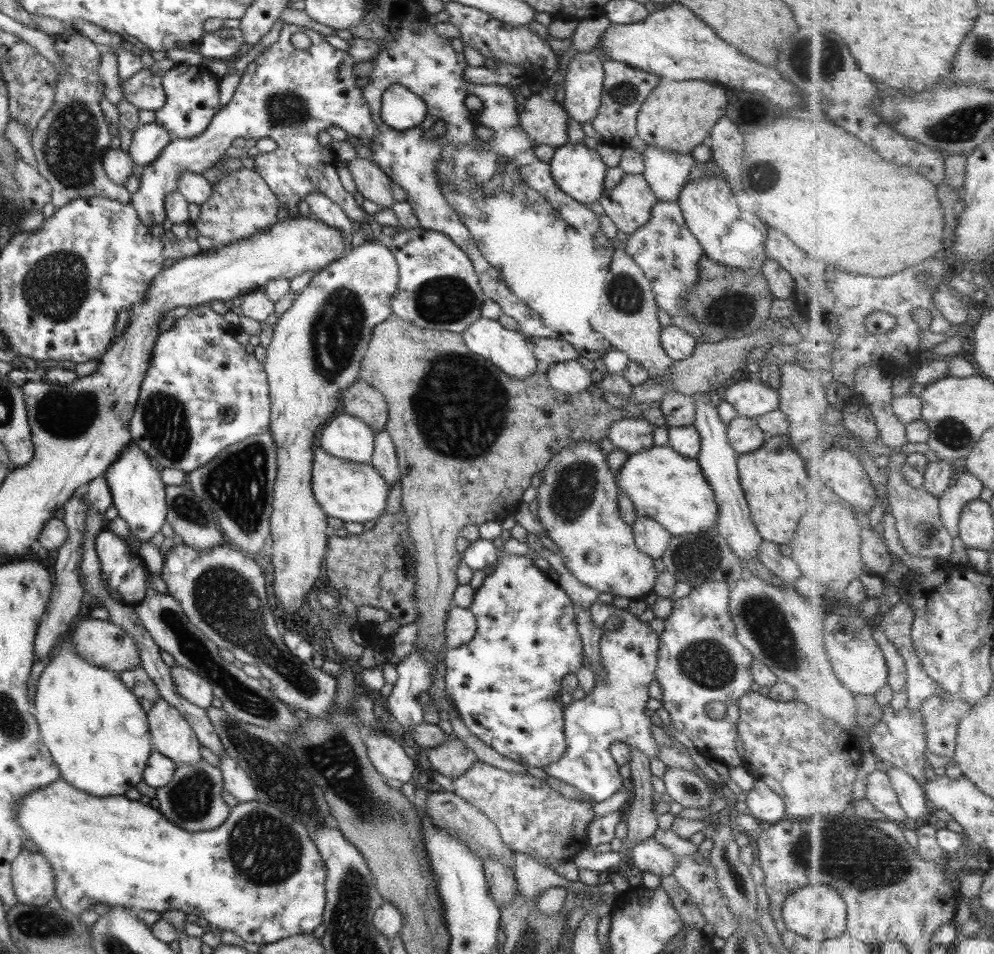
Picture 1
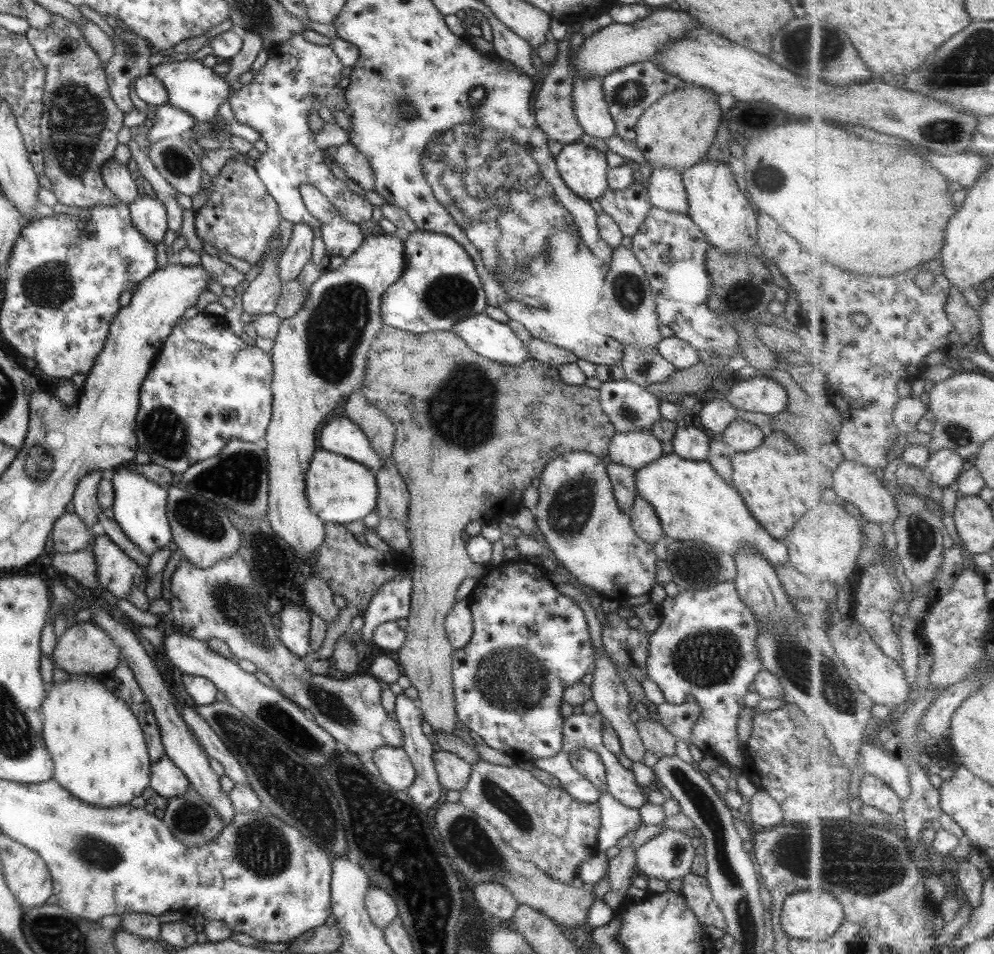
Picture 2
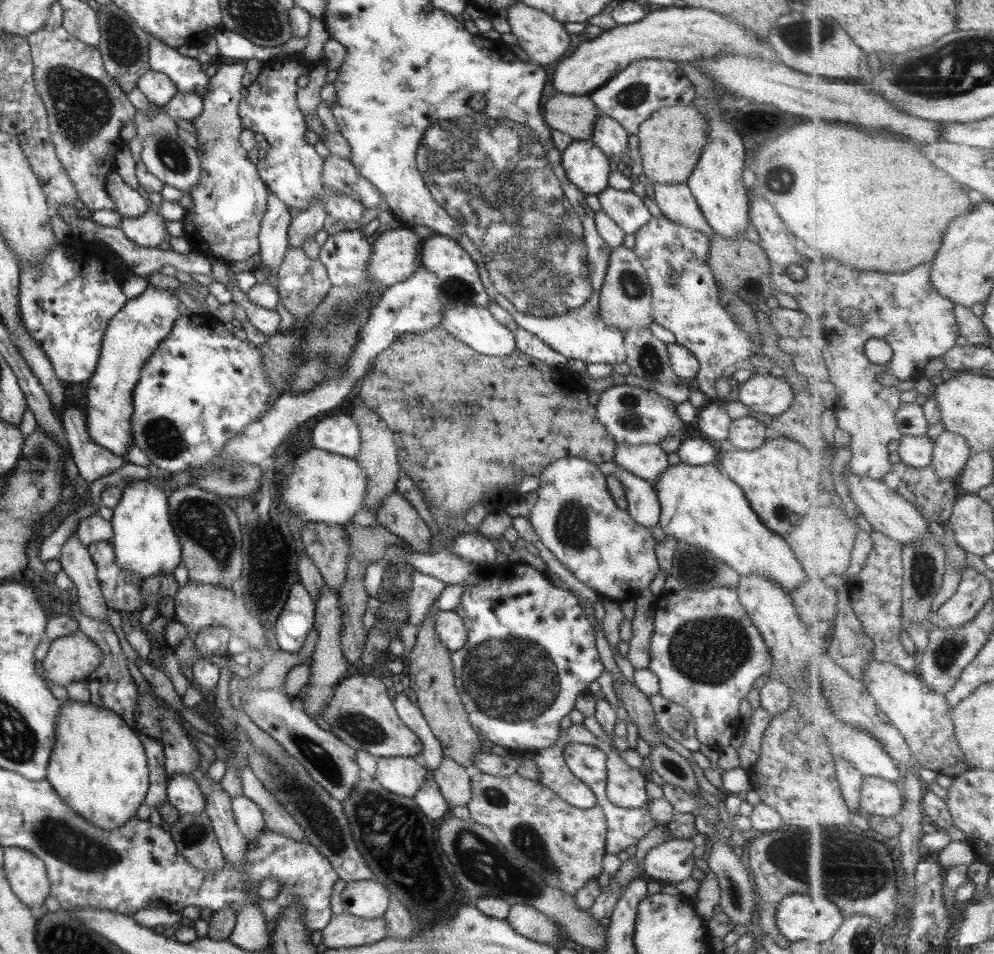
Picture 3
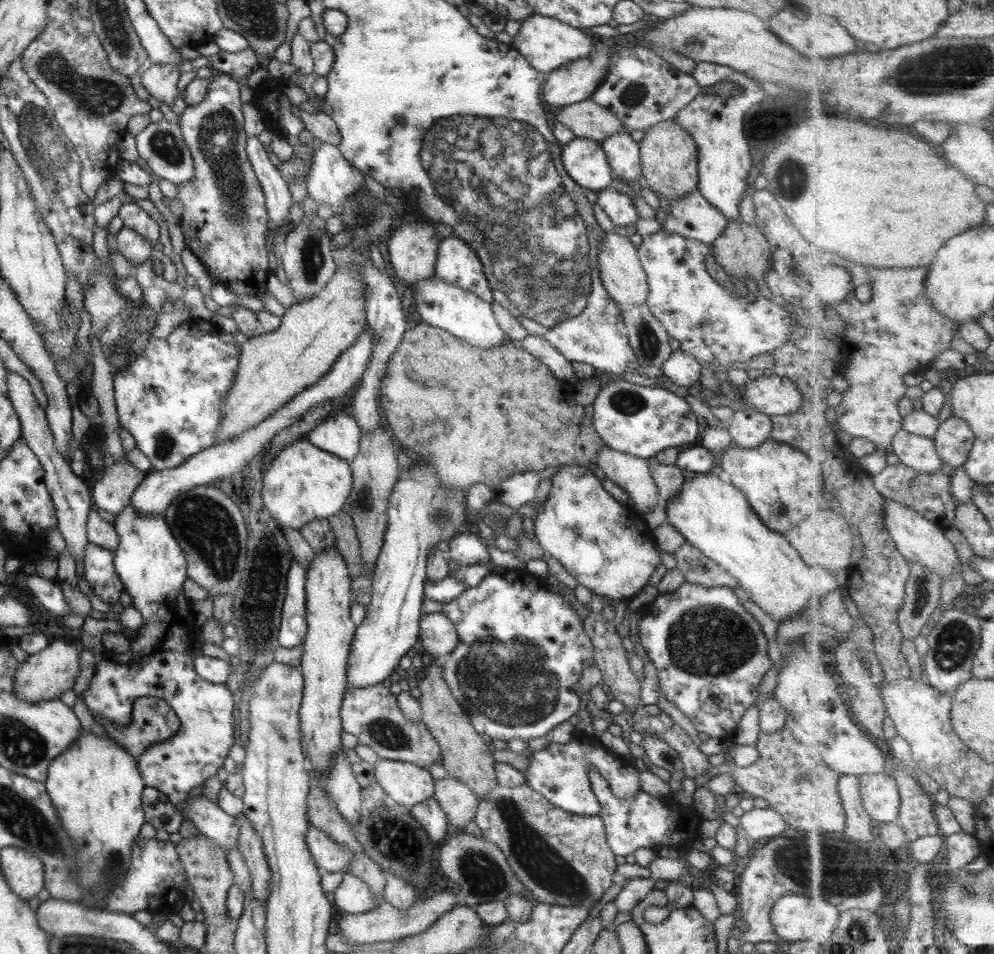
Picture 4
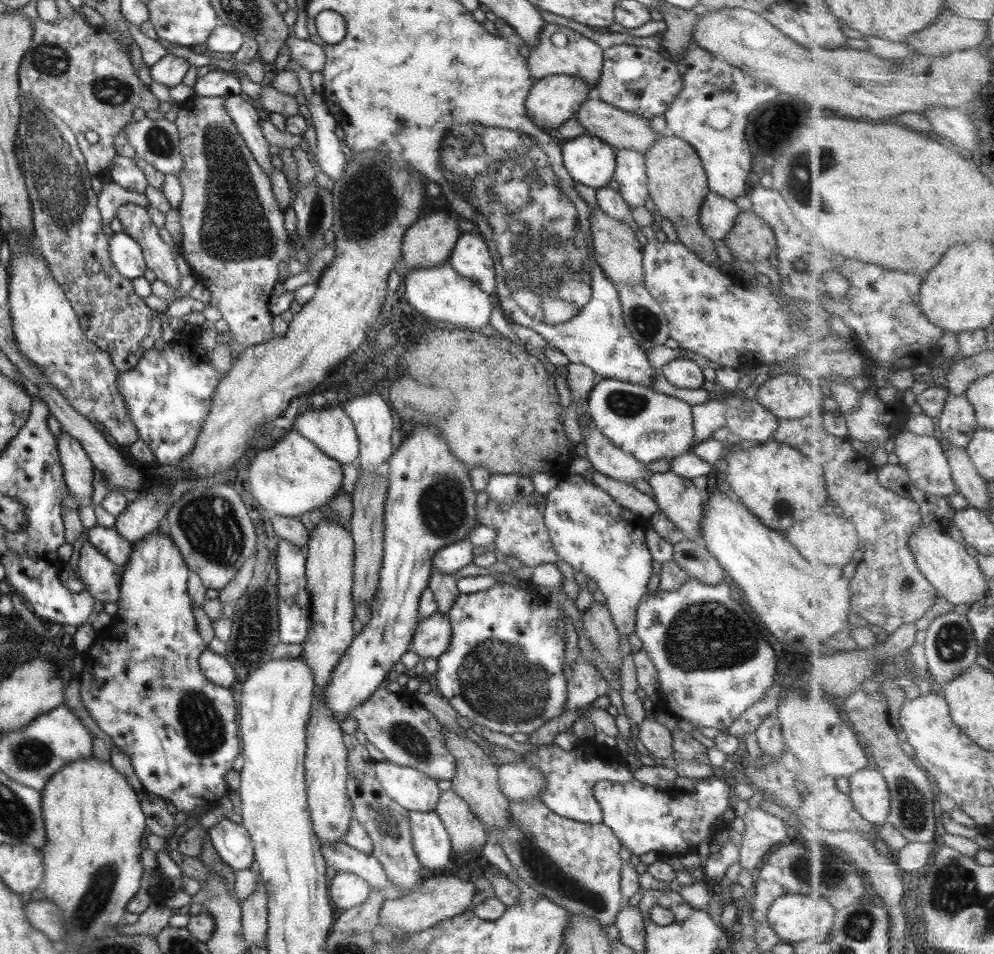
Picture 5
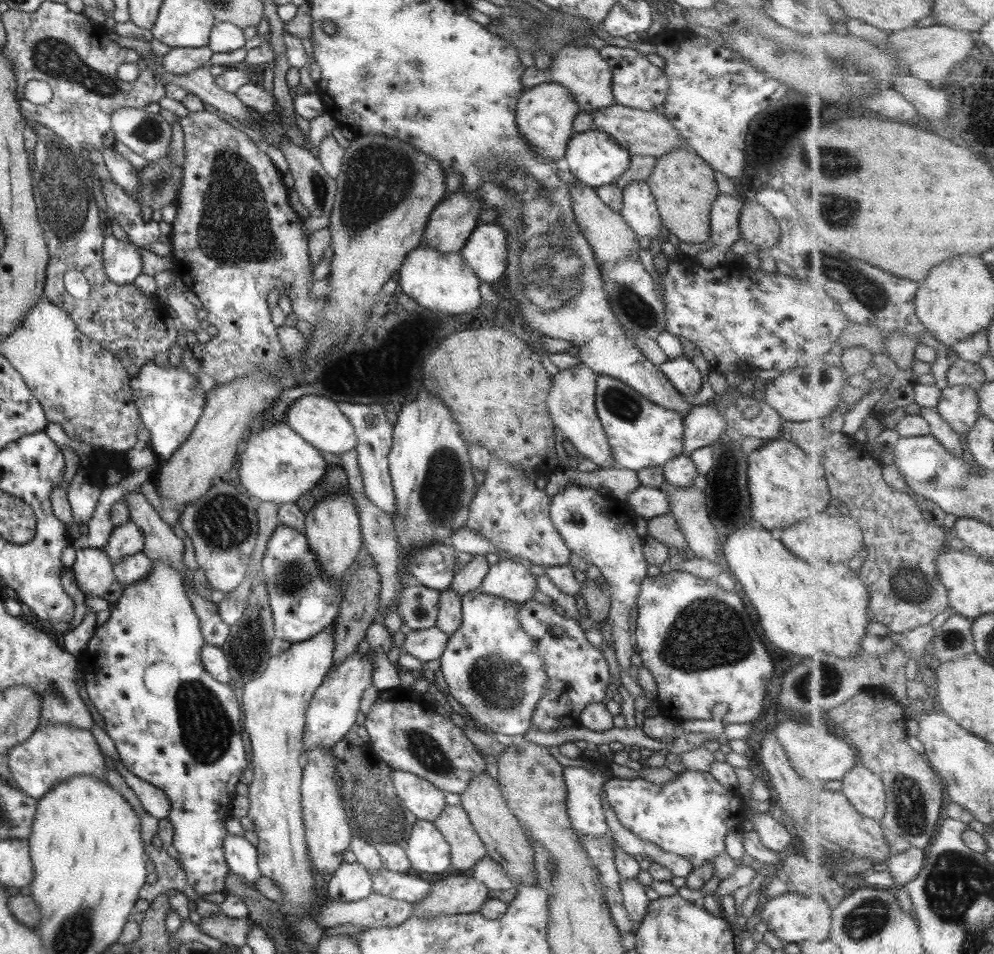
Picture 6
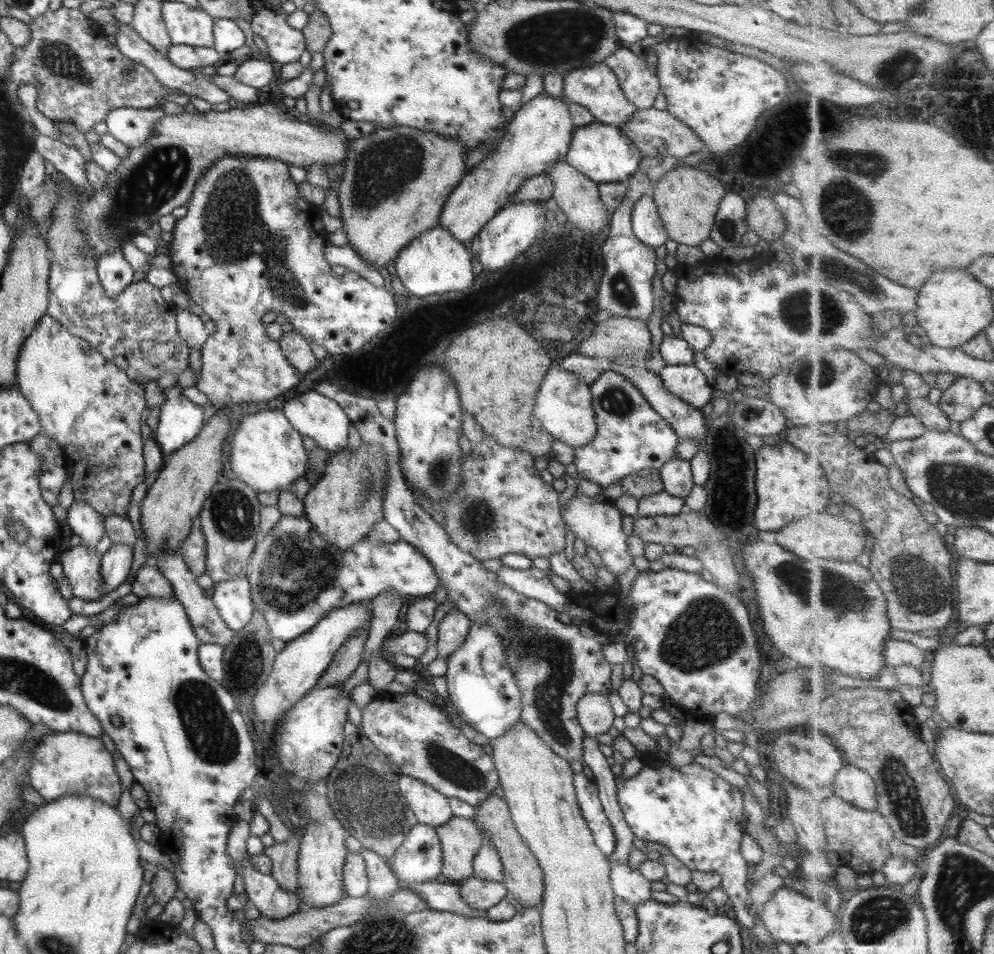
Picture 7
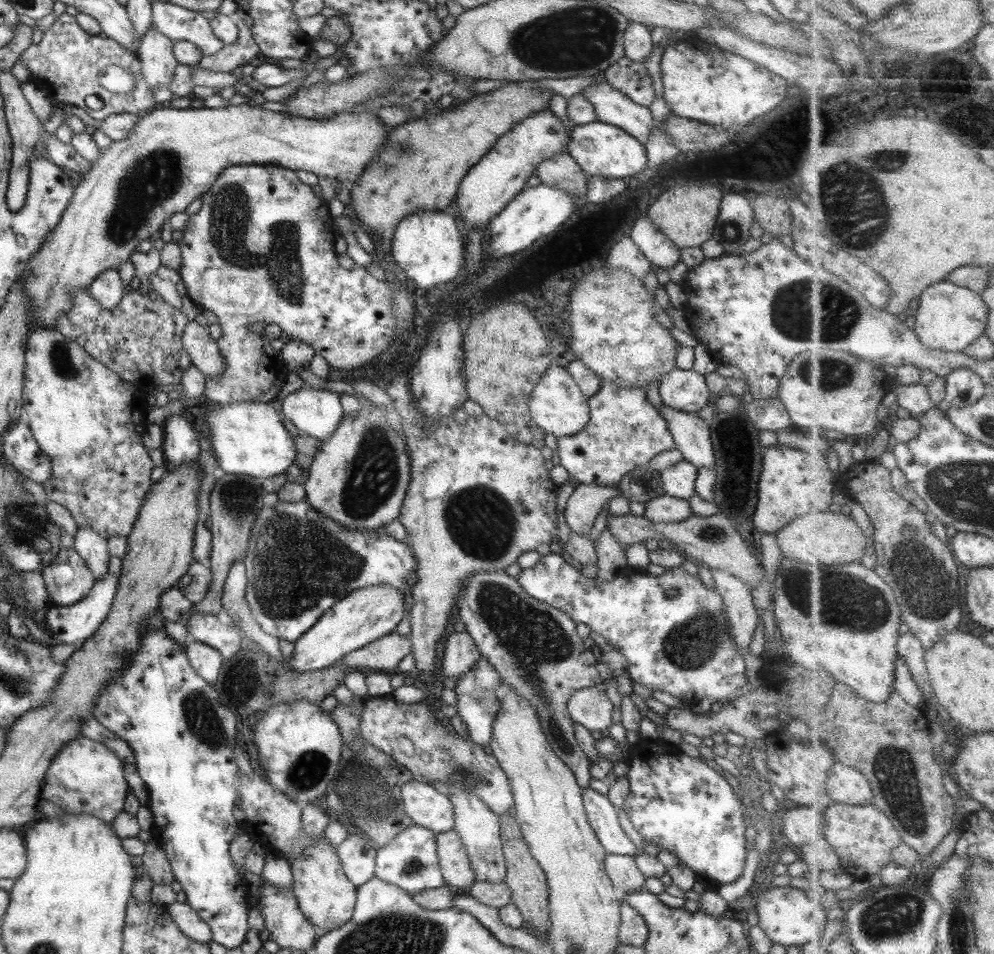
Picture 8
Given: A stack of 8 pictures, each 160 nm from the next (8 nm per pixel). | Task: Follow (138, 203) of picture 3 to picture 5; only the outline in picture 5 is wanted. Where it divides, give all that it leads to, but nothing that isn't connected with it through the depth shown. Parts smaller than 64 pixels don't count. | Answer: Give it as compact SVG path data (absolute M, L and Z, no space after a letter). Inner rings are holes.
M128 202L127 204L122 204L117 209L115 218L117 218L121 224L121 232L128 234L133 240L137 241L137 244L139 244L146 268L156 276L156 282L163 282L167 288L173 290L173 294L175 294L173 300L180 300L185 297L185 295L181 295L181 293L177 291L180 276L179 273L177 273L177 267L173 261L175 253L172 248L166 243L163 243L163 240L157 234L158 228L151 223L151 219L149 219L146 209Z

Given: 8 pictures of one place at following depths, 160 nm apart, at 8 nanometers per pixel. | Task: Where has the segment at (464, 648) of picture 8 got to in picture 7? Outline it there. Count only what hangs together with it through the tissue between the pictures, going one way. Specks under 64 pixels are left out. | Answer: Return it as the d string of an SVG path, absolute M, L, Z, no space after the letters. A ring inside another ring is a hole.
M455 608L445 612L437 624L436 650L441 658L448 657L462 642L472 622Z

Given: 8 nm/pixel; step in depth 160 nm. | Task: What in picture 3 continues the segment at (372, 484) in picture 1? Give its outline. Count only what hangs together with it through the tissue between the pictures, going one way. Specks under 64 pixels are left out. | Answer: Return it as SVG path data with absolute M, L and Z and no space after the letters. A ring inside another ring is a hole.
M312 447L295 457L292 468L286 473L286 479L282 484L282 490L280 490L279 501L305 523L341 525L350 522L353 514L362 508L365 489L366 474L355 459L348 459Z

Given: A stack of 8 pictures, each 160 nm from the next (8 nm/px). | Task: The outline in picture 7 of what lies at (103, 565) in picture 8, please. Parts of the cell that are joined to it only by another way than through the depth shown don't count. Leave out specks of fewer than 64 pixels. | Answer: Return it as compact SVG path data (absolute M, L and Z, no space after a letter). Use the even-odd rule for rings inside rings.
M81 501L72 502L66 517L71 533L82 539L81 544L94 550L97 539L104 534L104 518Z

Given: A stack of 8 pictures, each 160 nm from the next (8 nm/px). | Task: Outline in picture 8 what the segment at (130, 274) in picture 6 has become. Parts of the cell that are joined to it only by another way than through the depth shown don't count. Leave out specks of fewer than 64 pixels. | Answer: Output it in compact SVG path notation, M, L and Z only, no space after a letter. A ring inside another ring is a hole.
M105 269L95 277L87 290L101 308L113 310L123 297L123 282L117 269Z

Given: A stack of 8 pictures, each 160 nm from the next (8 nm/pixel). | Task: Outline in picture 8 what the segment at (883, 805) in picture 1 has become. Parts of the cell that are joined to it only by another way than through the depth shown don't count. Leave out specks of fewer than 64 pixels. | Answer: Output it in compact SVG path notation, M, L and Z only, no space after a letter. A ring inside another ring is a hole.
M836 762L828 776L828 797L841 804L873 805L874 794L867 780L857 768Z

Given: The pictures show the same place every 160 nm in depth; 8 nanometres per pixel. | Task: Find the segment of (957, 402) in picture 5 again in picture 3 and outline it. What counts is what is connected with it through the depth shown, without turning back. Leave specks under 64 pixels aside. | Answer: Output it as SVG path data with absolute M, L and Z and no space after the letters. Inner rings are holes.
M943 430L935 440L932 466L941 478L958 480L972 455L971 444L959 433Z

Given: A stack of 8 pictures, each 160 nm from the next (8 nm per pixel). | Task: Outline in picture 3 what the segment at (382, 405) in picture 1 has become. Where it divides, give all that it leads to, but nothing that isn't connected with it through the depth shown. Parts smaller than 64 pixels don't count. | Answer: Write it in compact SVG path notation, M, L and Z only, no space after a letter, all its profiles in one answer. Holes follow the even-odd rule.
M363 402L355 406L350 414L350 418L355 422L360 435L360 449L354 459L366 474L366 489L361 509L371 510L375 515L380 500L395 489L395 482L400 470L394 437L377 415Z

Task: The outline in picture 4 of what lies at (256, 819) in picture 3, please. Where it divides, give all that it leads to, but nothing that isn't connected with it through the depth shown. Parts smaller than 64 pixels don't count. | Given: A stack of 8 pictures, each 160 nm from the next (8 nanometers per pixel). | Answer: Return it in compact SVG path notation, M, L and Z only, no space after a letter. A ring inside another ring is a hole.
M238 814L235 820L239 829L236 848L239 849L245 866L251 873L251 896L255 898L255 902L266 902L270 870L264 850L261 848L261 838L257 836L257 832L253 832L253 828L249 828L249 822L243 814Z

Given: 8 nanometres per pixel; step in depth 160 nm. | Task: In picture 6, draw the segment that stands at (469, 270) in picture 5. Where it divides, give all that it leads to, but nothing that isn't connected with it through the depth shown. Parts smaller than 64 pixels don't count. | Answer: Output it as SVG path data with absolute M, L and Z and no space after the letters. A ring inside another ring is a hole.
M494 221L478 224L458 252L481 282L495 282L505 270L506 234Z

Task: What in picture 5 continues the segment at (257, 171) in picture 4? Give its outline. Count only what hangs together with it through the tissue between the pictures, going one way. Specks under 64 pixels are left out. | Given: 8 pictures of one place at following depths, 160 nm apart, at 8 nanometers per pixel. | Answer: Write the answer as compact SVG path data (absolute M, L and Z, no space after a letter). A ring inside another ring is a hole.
M243 94L226 97L224 107L257 166L262 168L262 171L269 177L274 167L269 161L270 154L267 151L269 144L259 130L260 118L263 114Z

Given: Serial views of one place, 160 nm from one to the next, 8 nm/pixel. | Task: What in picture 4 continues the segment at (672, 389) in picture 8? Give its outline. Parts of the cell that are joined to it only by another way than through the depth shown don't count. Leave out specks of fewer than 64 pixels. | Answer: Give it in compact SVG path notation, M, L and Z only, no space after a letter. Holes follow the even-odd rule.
M680 349L672 351L671 355L661 365L662 375L677 386L689 387L698 382L701 366L693 356Z

